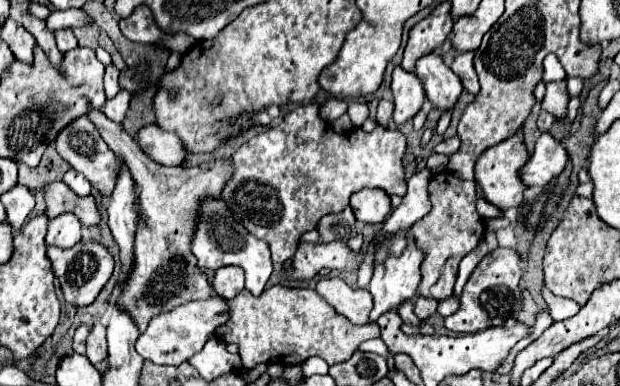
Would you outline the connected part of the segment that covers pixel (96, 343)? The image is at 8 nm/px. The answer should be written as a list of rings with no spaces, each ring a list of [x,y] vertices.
[[[97,321],[91,325],[87,335],[87,357],[93,365],[107,359],[107,339],[105,339],[105,327]]]

